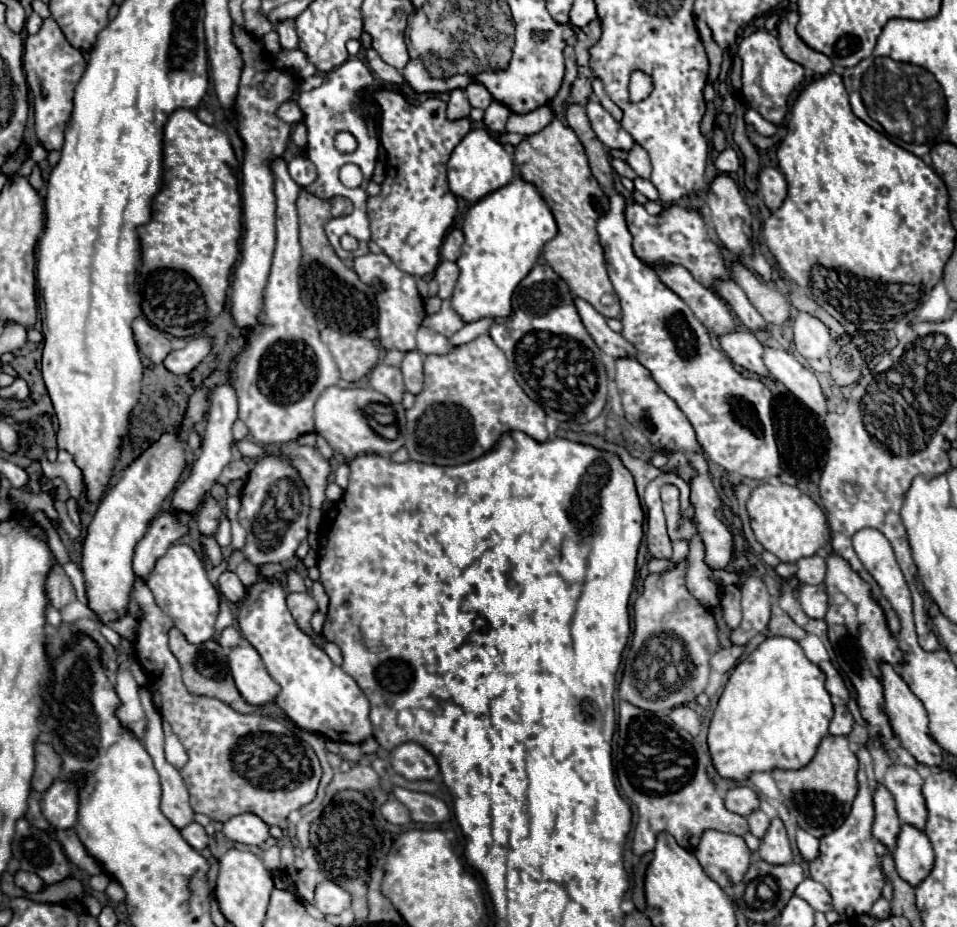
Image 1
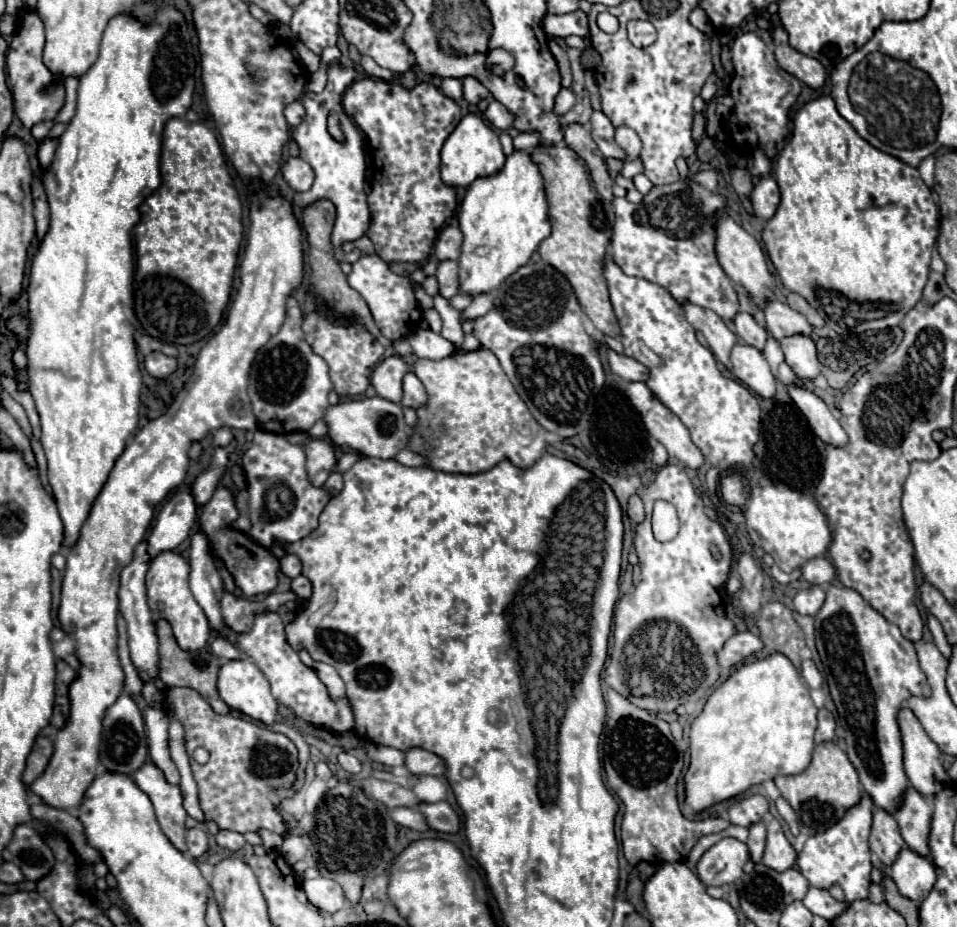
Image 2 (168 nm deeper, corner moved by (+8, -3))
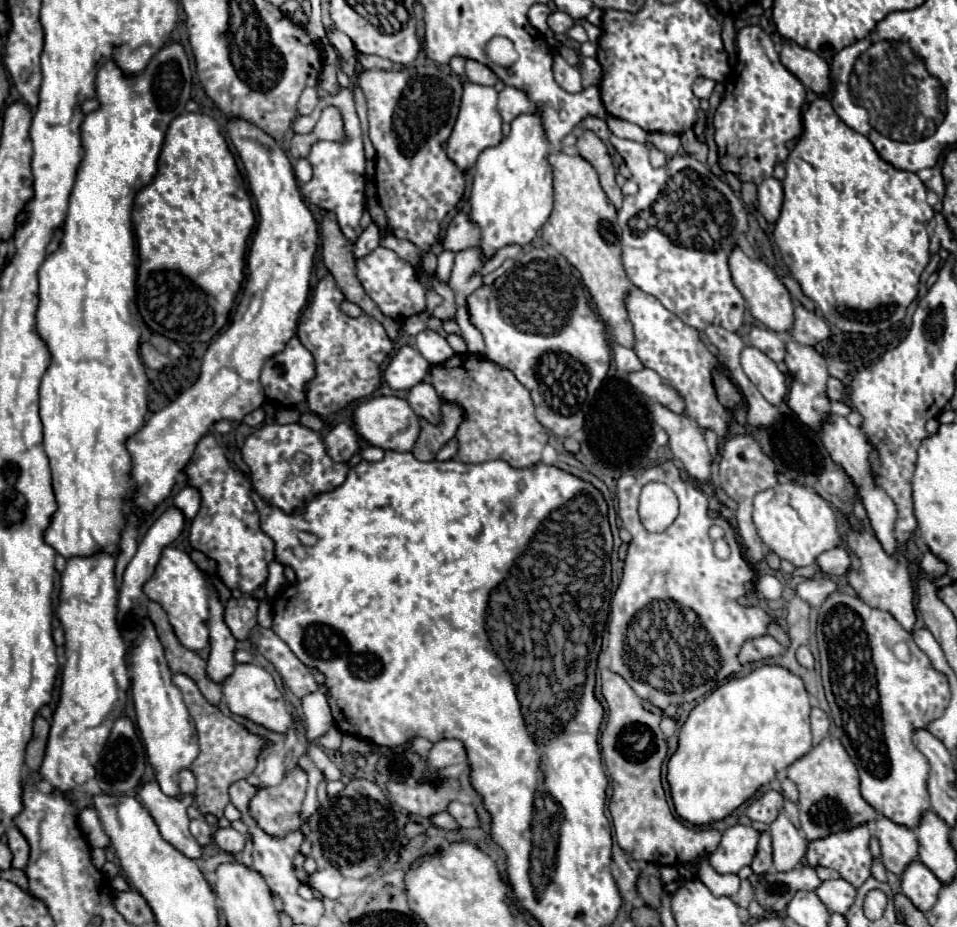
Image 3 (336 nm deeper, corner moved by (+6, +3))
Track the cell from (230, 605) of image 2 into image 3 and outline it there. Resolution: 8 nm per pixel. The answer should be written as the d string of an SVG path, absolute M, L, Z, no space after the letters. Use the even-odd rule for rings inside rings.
M231 597L225 605L225 621L235 639L247 639L249 631L257 625L257 597Z

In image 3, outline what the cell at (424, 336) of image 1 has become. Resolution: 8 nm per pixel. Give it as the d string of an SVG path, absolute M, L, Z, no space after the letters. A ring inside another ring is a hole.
M431 329L421 331L415 337L415 341L417 341L417 349L421 351L421 355L429 363L433 363L433 365L437 365L439 361L447 361L447 357L453 357L455 355L453 349L449 347L449 343L445 341L445 337L441 337L439 333L435 333Z

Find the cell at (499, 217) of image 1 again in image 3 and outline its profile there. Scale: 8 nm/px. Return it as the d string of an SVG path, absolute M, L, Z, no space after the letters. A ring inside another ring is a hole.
M537 113L519 115L511 133L491 149L485 149L475 165L469 219L481 229L479 251L491 259L501 247L519 245L527 249L537 231L547 223L553 209L553 179L547 155L551 153Z

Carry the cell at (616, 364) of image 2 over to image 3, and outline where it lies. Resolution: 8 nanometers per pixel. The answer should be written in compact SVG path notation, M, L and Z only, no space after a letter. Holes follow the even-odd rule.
M645 367L641 371L627 373L627 381L643 395L647 395L651 401L663 403L675 413L683 413L683 401L679 401L679 395L675 393L675 389L671 389L671 385L667 385L653 369Z

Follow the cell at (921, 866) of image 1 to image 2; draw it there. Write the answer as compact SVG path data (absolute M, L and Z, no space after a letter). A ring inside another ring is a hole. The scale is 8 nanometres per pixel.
M903 849L899 853L895 863L891 865L891 877L897 883L899 893L907 899L913 899L915 903L921 903L929 895L937 879L933 863L913 853L911 849Z

